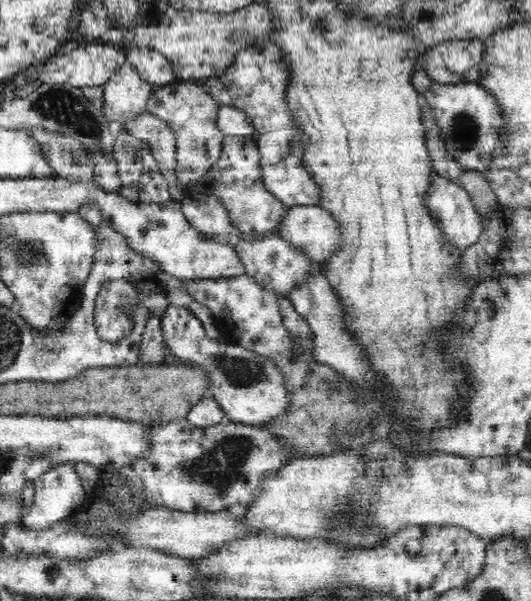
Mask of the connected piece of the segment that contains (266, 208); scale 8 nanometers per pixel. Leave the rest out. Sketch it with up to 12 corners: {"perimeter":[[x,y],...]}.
{"perimeter":[[226,136],[196,193],[222,201],[244,241],[290,210],[264,186],[254,140]]}

